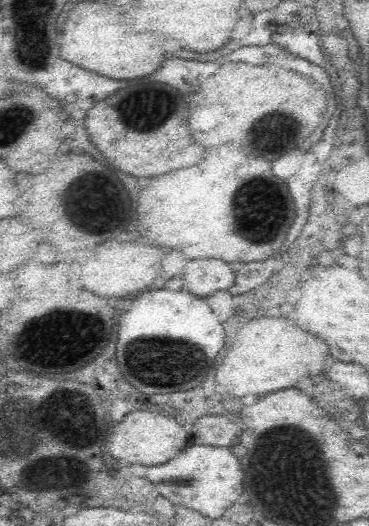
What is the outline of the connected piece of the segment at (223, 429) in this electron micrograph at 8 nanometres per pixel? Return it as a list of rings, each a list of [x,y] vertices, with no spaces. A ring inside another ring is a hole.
[[[207,413],[193,427],[193,441],[199,445],[213,445],[213,447],[227,447],[237,435],[237,427],[219,417],[223,413]]]

